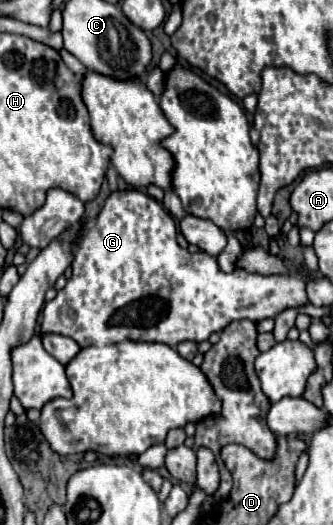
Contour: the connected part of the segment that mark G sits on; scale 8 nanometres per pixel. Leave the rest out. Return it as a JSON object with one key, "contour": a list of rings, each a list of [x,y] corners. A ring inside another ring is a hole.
{"contour":[[[138,190],[112,192],[98,218],[86,228],[82,242],[74,254],[72,276],[62,290],[58,290],[52,302],[42,310],[42,332],[54,332],[78,342],[80,348],[104,346],[122,340],[132,342],[158,342],[176,348],[180,342],[202,342],[210,334],[220,332],[228,322],[274,318],[286,308],[306,306],[306,282],[294,276],[260,276],[246,270],[234,270],[230,274],[218,268],[218,262],[210,254],[190,254],[176,242],[176,224],[170,212],[148,194]]]}

